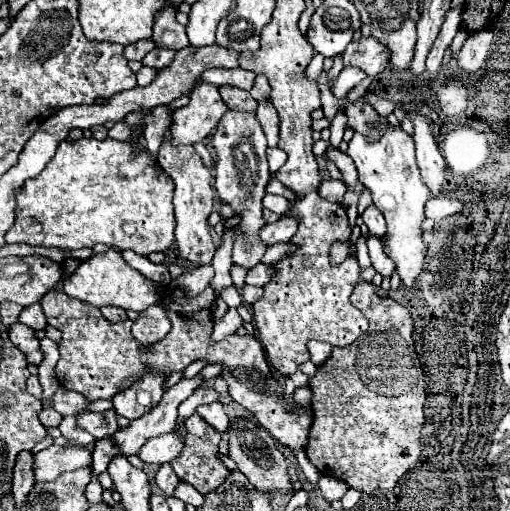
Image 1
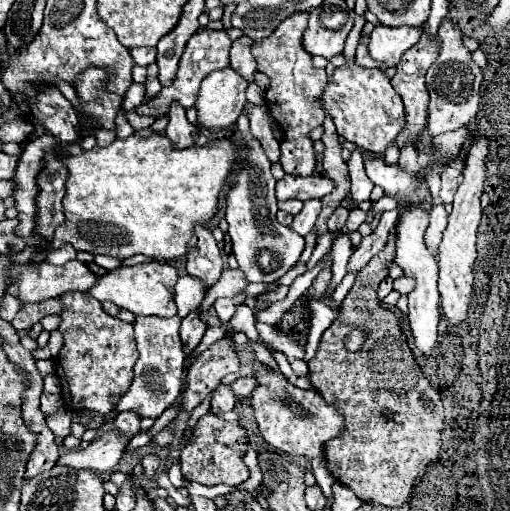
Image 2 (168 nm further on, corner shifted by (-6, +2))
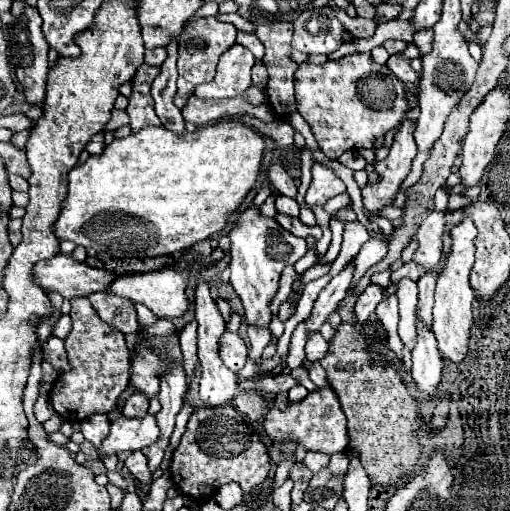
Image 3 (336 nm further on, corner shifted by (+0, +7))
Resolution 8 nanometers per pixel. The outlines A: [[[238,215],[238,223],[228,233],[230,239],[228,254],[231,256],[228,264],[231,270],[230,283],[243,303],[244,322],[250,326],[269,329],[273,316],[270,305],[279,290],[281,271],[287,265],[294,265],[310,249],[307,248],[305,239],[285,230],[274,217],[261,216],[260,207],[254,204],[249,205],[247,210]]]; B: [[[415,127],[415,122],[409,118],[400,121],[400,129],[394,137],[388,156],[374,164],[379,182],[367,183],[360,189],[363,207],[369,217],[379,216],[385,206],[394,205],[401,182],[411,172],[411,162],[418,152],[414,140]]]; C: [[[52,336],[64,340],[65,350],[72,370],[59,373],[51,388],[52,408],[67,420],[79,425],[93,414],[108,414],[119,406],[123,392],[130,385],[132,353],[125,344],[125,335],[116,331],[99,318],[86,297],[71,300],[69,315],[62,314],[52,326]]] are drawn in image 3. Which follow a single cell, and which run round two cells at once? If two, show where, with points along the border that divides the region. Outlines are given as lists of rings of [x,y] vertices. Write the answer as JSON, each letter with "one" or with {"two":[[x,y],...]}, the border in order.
{"A":"one","B":"one","C":{"two":[[68,315],[71,320],[71,329],[64,338],[64,341]]}}

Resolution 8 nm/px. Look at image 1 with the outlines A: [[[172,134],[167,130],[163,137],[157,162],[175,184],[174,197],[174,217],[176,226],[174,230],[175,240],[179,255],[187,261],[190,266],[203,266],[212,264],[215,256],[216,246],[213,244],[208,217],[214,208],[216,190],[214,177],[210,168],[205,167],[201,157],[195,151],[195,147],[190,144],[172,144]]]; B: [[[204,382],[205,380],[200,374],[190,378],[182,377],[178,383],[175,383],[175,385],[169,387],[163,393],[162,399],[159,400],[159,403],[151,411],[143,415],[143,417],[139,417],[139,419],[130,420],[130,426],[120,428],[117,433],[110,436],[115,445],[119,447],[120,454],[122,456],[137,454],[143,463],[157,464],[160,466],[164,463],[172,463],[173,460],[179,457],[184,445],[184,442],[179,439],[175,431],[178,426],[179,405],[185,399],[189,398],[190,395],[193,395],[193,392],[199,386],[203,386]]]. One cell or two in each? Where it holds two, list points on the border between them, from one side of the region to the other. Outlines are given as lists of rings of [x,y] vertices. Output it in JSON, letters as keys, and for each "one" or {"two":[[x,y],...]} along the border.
{"A":"one","B":{"two":[[174,431],[150,438],[137,453]]}}

